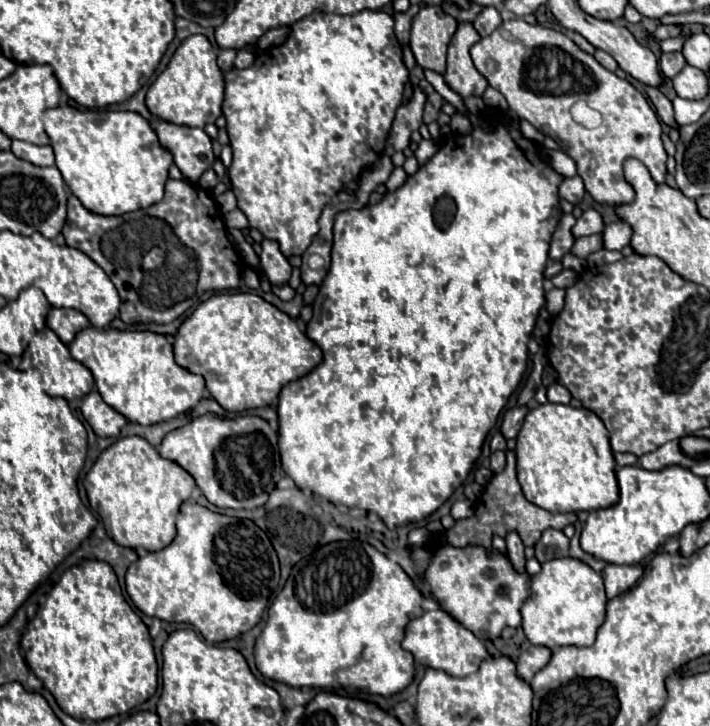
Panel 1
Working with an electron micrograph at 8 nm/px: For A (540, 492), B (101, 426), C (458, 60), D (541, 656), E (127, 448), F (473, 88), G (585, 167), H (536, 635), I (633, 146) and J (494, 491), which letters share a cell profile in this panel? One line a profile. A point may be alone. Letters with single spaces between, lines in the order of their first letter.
A
B
C F
D
E
G I
H
J

